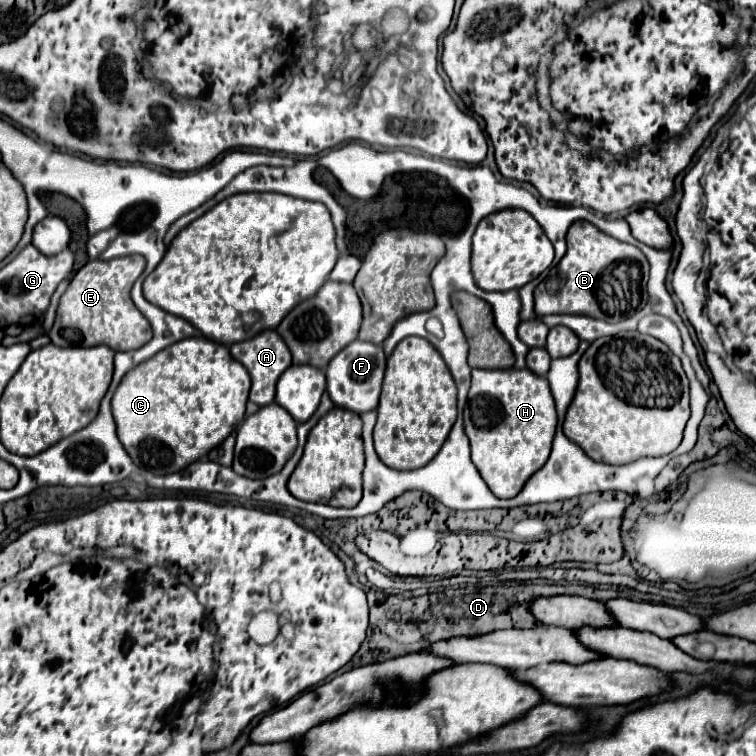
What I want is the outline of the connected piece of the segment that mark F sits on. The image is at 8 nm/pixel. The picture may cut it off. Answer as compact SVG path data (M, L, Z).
M355 340L349 346L345 346L327 366L325 376L327 376L327 392L333 400L335 406L353 410L357 414L369 412L377 408L379 402L379 392L381 392L381 382L383 382L383 372L385 372L385 352L379 344L373 342L361 342Z

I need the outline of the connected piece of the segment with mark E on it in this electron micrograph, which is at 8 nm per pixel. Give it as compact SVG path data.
M139 254L113 260L91 260L71 280L61 296L57 318L49 330L55 346L99 346L105 344L119 350L137 350L151 340L151 324L135 308L129 290L145 268L145 258Z

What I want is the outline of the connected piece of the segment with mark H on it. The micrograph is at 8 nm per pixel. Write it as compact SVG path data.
M473 370L469 400L463 410L465 432L471 440L471 458L481 478L497 498L513 498L523 488L533 472L537 472L551 454L551 442L557 428L557 412L551 388L545 376L535 376L531 370Z

